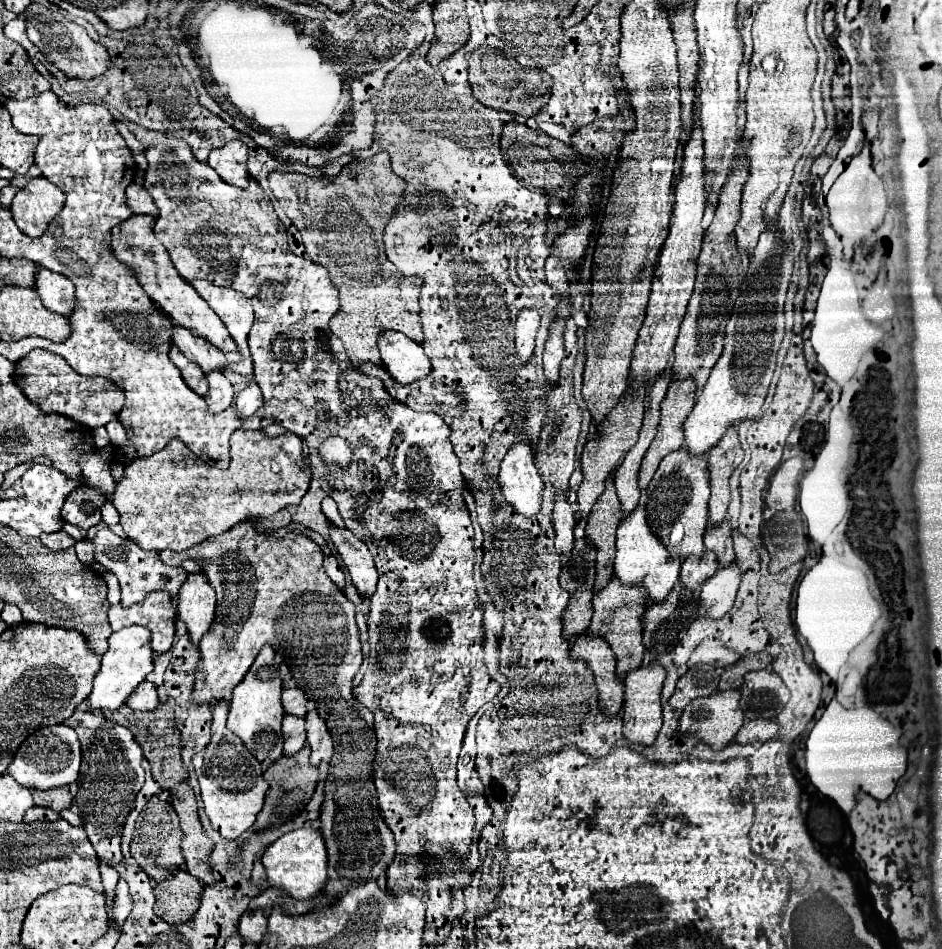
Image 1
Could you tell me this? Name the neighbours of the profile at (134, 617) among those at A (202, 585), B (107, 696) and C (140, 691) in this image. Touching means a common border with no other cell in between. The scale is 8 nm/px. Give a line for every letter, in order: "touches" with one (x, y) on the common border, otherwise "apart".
A: touches (176, 611)
B: touches (143, 627)
C: apart

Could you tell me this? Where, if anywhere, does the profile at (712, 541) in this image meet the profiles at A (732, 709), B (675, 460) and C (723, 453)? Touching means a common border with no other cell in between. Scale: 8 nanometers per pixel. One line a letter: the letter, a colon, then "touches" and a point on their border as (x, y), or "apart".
A: apart
B: touches (702, 538)
C: touches (717, 525)

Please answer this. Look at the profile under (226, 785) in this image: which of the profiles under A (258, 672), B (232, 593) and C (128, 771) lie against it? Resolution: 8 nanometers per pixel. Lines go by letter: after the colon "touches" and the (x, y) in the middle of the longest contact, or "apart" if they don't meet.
A: touches (239, 737)
B: touches (220, 699)
C: apart

